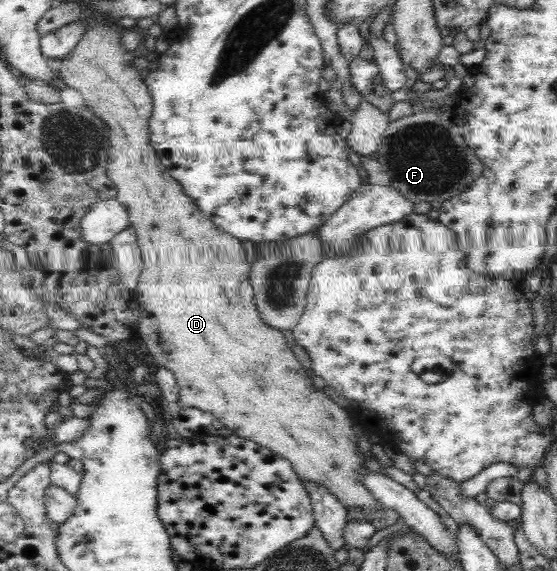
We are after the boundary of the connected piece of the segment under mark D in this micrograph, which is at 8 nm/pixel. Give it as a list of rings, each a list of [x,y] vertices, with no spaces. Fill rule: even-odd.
[[[95,19],[89,27],[89,33],[84,32],[83,39],[79,39],[79,47],[75,47],[73,53],[69,53],[67,61],[61,65],[59,69],[59,75],[61,75],[61,86],[69,85],[69,88],[74,88],[81,93],[82,97],[85,97],[85,105],[89,107],[97,107],[95,114],[101,118],[101,121],[109,123],[109,132],[111,132],[111,147],[107,149],[107,177],[111,178],[113,184],[116,187],[117,199],[127,208],[127,214],[129,214],[129,221],[136,231],[137,241],[142,253],[142,271],[139,279],[138,287],[134,291],[135,298],[139,302],[141,309],[142,319],[138,328],[138,338],[149,347],[151,357],[157,362],[159,367],[168,369],[176,379],[180,389],[180,397],[178,405],[186,407],[196,407],[201,411],[207,411],[211,413],[214,419],[219,420],[223,423],[223,427],[231,433],[233,436],[239,436],[243,439],[249,439],[253,443],[259,444],[261,447],[270,448],[277,455],[281,455],[283,459],[286,459],[293,468],[293,471],[297,474],[297,477],[303,481],[309,481],[314,483],[317,487],[322,487],[325,491],[328,491],[345,509],[346,511],[353,511],[353,509],[359,509],[364,515],[370,516],[371,519],[377,519],[377,516],[383,511],[386,511],[386,507],[381,502],[376,501],[375,496],[371,495],[371,490],[367,490],[367,486],[363,485],[363,482],[359,481],[359,475],[361,471],[366,469],[365,458],[359,449],[359,440],[354,429],[354,424],[351,422],[351,417],[345,408],[341,408],[335,401],[331,400],[323,390],[317,389],[313,386],[313,382],[307,370],[301,366],[301,363],[297,360],[296,355],[292,351],[291,347],[288,347],[287,341],[283,336],[283,332],[275,330],[273,327],[267,326],[264,320],[261,318],[258,307],[255,307],[254,290],[250,283],[249,273],[251,273],[251,263],[245,261],[245,250],[241,245],[239,238],[233,237],[231,234],[221,231],[210,219],[198,210],[195,202],[187,197],[182,190],[182,187],[164,171],[163,164],[159,161],[155,150],[151,147],[150,137],[148,134],[148,117],[151,113],[152,101],[150,95],[145,89],[143,83],[139,83],[137,79],[137,73],[133,67],[130,67],[130,61],[133,60],[133,55],[123,55],[123,49],[119,47],[121,43],[121,35],[117,33],[115,27],[107,25],[105,21],[99,21]]]

